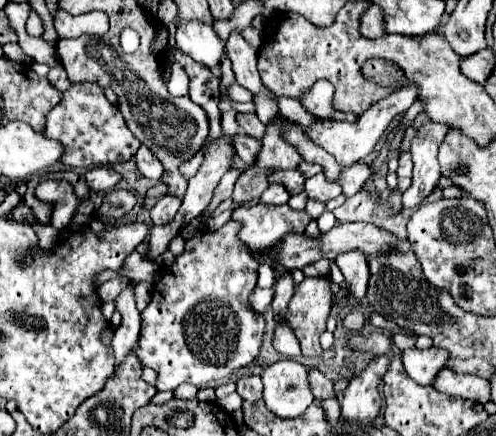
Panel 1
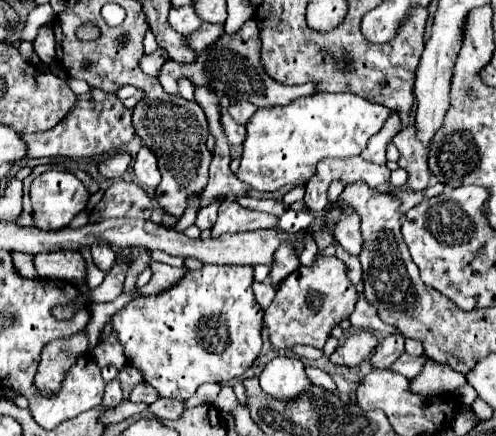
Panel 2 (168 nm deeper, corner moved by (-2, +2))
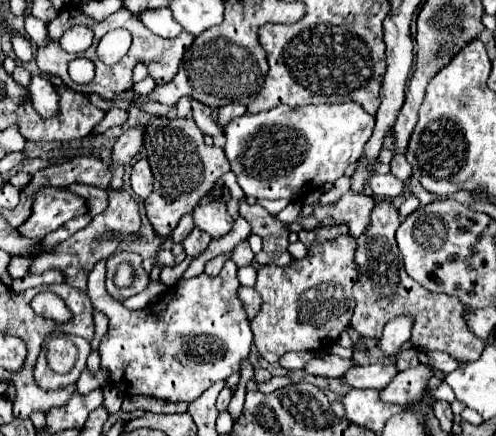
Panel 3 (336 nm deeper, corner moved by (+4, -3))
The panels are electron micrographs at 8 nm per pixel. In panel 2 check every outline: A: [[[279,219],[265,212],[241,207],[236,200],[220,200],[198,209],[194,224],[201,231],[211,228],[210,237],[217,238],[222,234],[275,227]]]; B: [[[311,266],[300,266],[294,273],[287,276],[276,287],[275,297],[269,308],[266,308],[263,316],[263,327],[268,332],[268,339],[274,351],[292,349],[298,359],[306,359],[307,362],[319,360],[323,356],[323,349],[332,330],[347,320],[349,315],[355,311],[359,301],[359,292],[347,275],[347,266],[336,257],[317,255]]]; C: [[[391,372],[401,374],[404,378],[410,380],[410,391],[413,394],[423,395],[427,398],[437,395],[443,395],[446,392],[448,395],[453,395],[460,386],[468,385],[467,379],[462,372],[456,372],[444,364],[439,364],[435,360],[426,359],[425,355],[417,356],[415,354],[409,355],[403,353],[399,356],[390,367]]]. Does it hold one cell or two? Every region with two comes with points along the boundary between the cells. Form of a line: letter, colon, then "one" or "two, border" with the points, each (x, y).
A: two, border (221, 200), (217, 207), (217, 215), (212, 229)
B: two, border (292, 349), (296, 344), (305, 344), (321, 349)
C: two, border (426, 359), (418, 374), (410, 380)

